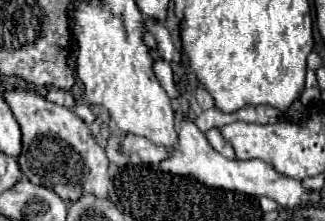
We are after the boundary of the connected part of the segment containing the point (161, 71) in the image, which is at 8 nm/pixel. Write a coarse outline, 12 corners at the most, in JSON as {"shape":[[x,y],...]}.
{"shape":[[158,62],[154,72],[170,98],[180,92],[174,86],[170,64]]}

